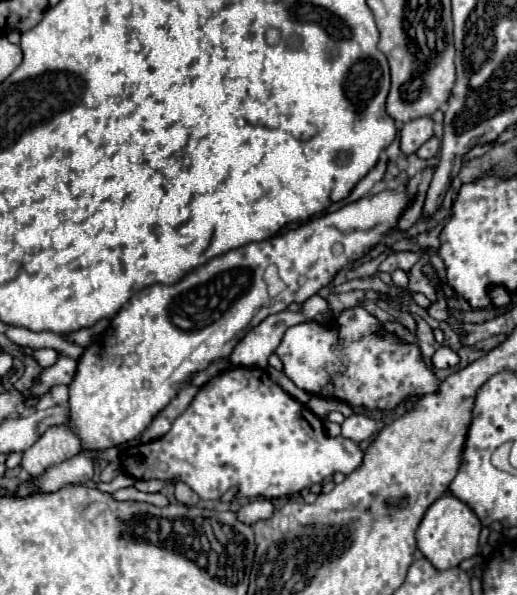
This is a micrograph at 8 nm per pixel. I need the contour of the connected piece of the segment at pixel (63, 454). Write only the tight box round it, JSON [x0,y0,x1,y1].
[22,426,82,476]

